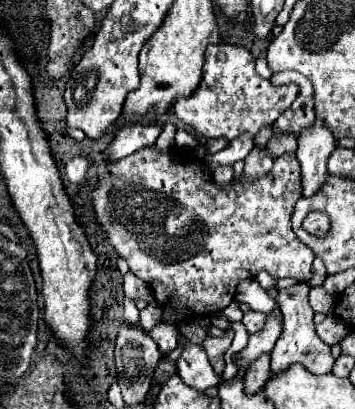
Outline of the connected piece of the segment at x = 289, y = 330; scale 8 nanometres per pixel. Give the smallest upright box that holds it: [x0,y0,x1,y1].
[271,284,335,374]

